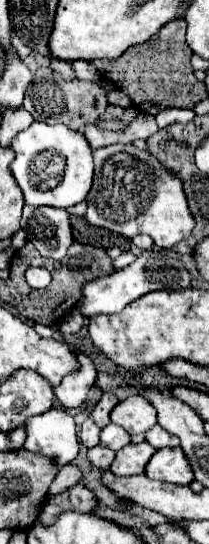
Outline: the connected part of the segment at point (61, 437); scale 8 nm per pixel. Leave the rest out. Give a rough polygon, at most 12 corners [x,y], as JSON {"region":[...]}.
{"region":[[54,407],[26,421],[24,449],[58,459],[80,451],[74,417]]}

